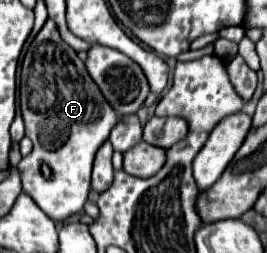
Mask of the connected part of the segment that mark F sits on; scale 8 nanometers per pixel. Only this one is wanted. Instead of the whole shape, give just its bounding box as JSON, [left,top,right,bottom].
[17,19,119,223]

